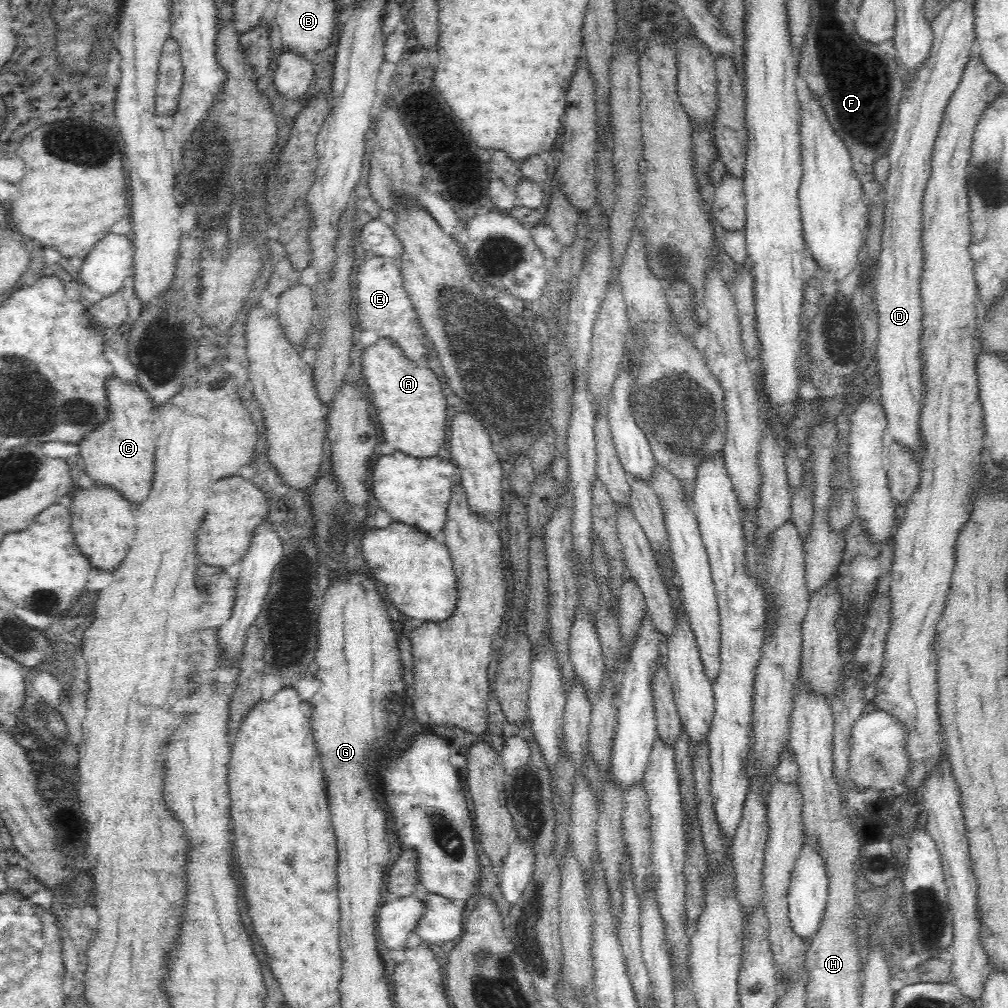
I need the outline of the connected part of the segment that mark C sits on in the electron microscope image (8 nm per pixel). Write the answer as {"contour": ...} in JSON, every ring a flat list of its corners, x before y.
{"contour":[[115,374,106,378,106,401,108,401,108,414,104,422,92,432,89,432,78,442,81,450,81,459,85,466,87,475,98,484,105,484,115,488,126,500,130,502,142,502,146,500,152,484,154,474,154,433,153,433,153,412,155,406,149,394,133,380,122,380]]}

